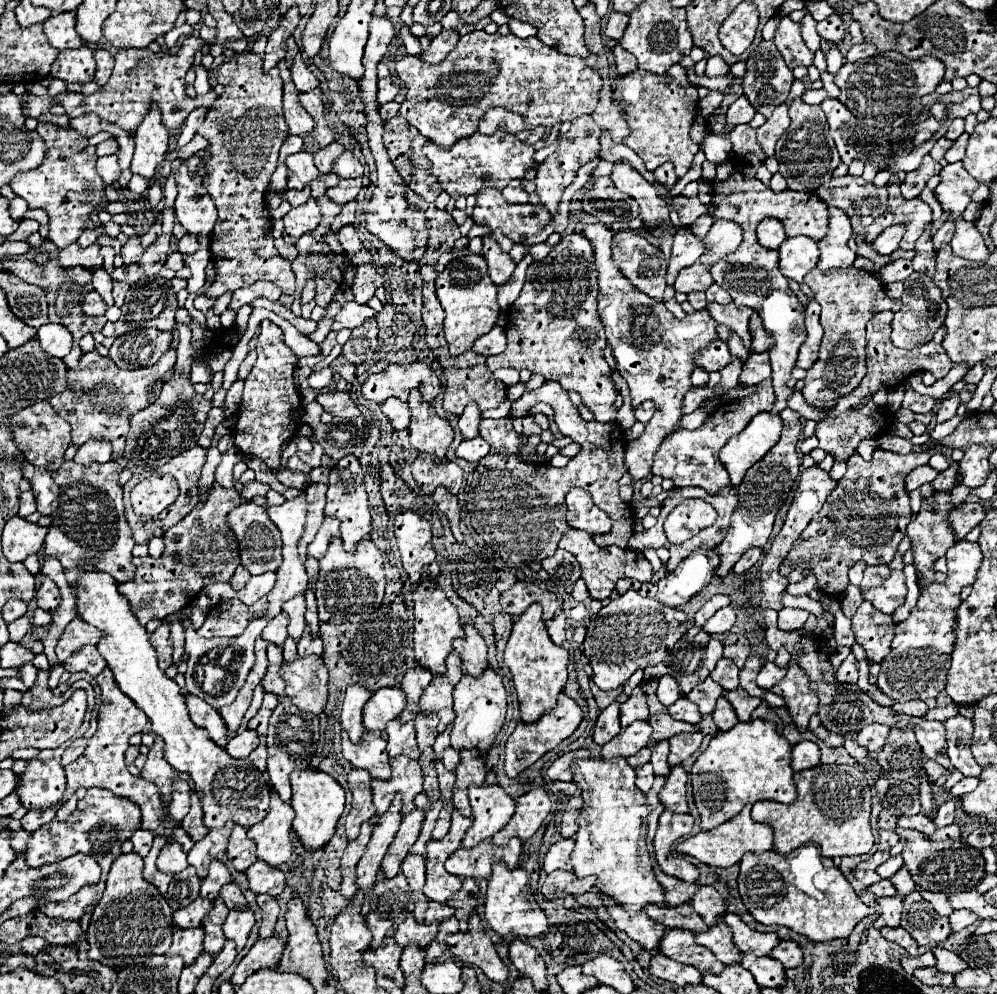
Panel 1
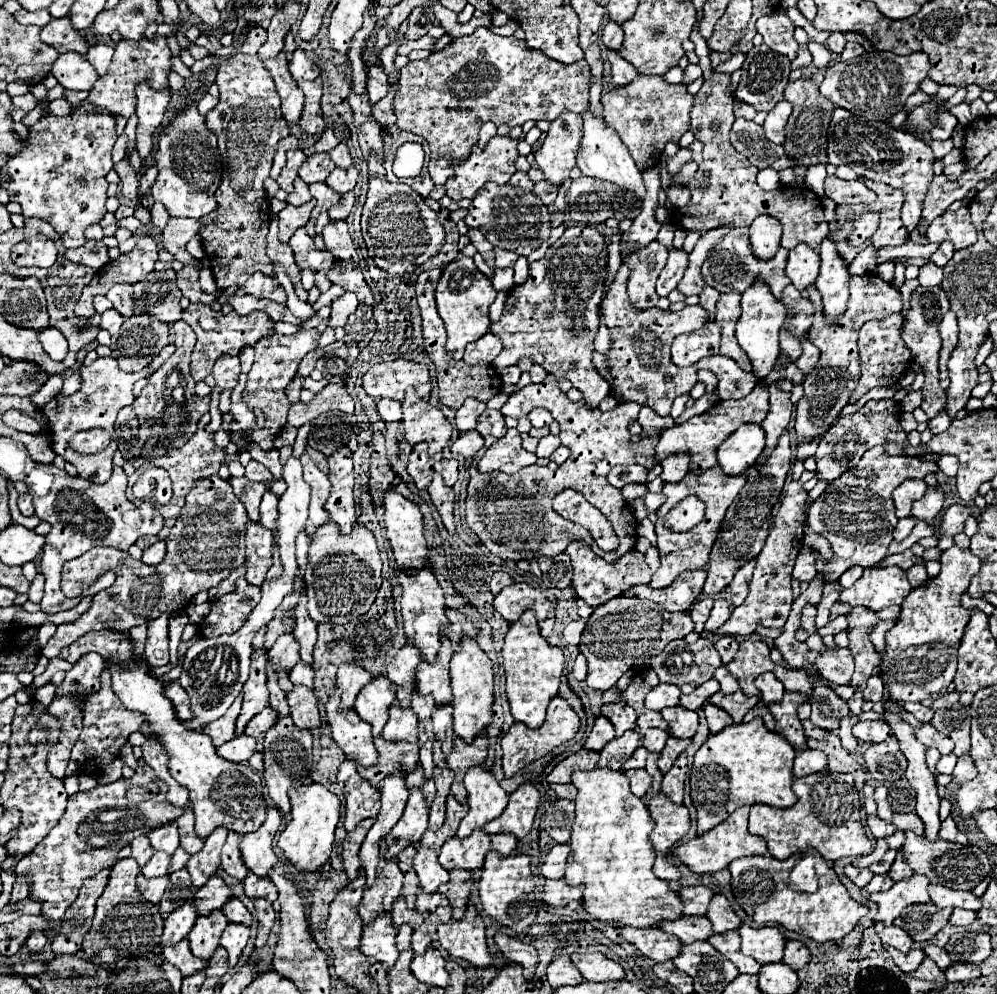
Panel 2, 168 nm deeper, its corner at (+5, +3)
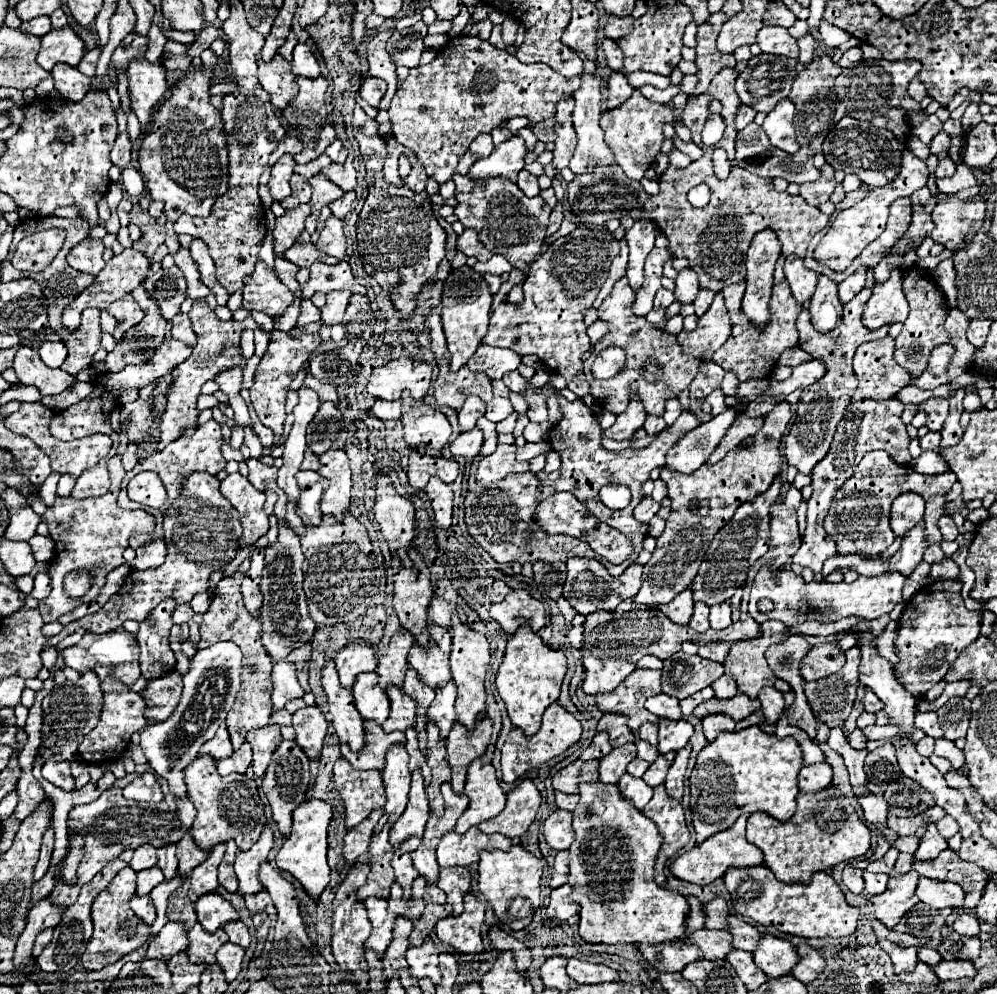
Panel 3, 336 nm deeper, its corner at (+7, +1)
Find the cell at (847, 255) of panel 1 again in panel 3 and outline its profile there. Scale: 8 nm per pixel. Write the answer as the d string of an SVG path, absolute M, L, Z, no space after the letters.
M826 275L818 277L816 291L810 299L810 321L818 333L832 331L842 319L842 305L838 303L838 285Z

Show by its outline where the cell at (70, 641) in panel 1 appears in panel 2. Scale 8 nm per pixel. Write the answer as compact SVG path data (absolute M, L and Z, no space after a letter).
M112 629L90 631L82 635L78 641L74 641L68 649L70 649L70 655L68 655L70 663L78 661L80 655L90 651L100 653L106 661L112 661L112 663L128 663L132 659L132 643L128 633L120 633Z

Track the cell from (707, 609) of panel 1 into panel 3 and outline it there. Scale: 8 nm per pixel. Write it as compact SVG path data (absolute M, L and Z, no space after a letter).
M696 603L694 605L694 615L692 615L692 619L690 619L690 627L692 629L696 629L698 633L704 633L710 625L708 625L708 607L704 605L704 603Z

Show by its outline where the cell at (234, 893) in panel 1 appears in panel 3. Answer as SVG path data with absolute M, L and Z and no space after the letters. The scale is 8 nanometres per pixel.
M242 921L240 923L226 923L224 931L228 933L228 937L230 937L232 943L240 945L242 949L248 949L248 945L250 945L250 933L248 933L248 927Z

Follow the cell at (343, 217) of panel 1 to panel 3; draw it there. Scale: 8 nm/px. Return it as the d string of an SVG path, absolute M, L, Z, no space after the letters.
M350 191L350 193L344 193L344 197L340 197L338 201L334 201L334 203L330 205L332 213L334 213L334 215L336 215L338 219L344 219L344 217L346 217L346 213L350 211L350 207L352 207L354 199L356 199L356 191Z

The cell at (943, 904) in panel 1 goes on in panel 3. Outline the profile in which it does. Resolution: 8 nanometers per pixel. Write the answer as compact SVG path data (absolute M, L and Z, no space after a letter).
M916 871L892 875L888 879L886 891L870 899L876 907L876 919L880 919L888 929L892 929L902 919L902 915L918 903L918 897L914 893L916 883L918 883Z

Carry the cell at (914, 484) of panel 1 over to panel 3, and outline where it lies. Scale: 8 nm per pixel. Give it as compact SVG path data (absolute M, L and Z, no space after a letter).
M914 493L898 495L890 511L890 527L894 535L904 537L906 531L910 531L922 521L922 515L924 515L924 499L920 495Z

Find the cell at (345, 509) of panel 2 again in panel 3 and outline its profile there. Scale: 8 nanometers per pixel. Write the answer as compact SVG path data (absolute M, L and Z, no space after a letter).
M328 449L320 455L318 473L330 481L330 487L324 491L320 499L320 511L326 515L334 515L342 519L350 505L350 467L344 449Z

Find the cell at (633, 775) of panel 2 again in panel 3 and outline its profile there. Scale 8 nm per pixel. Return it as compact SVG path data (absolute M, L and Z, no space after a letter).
M628 773L622 775L622 779L618 783L618 789L620 789L622 797L632 801L632 805L638 811L642 811L646 807L646 803L650 801L650 797L652 797L652 787L646 785L642 779L636 779L636 777L628 775Z

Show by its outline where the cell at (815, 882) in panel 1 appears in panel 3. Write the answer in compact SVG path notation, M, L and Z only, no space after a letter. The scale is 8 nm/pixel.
M746 867L742 871L726 871L724 885L732 897L734 911L744 919L758 925L776 927L782 933L796 937L846 937L858 927L858 909L850 907L844 893L836 885L830 873L818 871L812 875L808 885L802 883L782 883L774 873L764 867Z

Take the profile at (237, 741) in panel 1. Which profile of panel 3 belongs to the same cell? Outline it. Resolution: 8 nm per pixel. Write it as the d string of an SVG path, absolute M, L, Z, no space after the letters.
M244 743L238 753L234 753L234 755L228 757L228 759L218 761L218 773L220 773L220 775L246 773L248 767L250 767L250 763L252 763L252 749L250 749L248 743Z

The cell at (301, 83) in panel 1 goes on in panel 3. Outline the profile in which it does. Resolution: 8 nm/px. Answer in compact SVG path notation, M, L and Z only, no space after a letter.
M298 43L294 47L294 59L292 59L292 73L302 75L302 77L320 77L320 65L314 53L310 51L308 45Z

